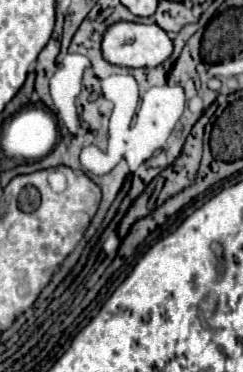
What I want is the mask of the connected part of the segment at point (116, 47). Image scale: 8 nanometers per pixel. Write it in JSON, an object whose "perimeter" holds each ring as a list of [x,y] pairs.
{"perimeter":[[[119,22],[107,28],[103,36],[103,56],[115,66],[129,66],[129,68],[153,68],[163,64],[173,52],[173,40],[169,38],[163,28],[157,24],[133,24],[133,22]]]}

